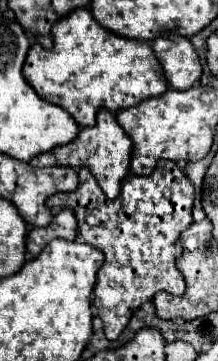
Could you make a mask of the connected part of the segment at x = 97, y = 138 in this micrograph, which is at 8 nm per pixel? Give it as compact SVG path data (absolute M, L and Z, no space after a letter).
M100 109L96 115L96 125L90 129L80 129L78 137L74 141L70 141L68 145L60 145L52 151L40 153L38 157L34 157L30 161L30 165L34 167L54 167L54 165L62 165L62 167L88 167L92 171L92 175L96 177L100 189L104 191L104 195L108 199L118 197L120 193L120 183L122 179L128 175L130 171L130 157L132 157L132 141L130 137L126 137L124 129L118 125L118 121L114 119L114 115L108 109Z

